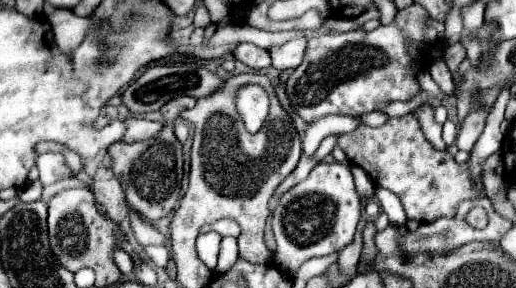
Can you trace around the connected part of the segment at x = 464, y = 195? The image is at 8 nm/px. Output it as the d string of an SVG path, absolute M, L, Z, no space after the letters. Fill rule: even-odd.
M415 113L389 119L381 127L359 125L351 133L337 135L337 147L345 151L349 161L357 163L375 185L395 193L405 209L407 219L419 223L431 223L441 217L457 213L457 205L467 199L481 197L483 181L475 179L469 171L469 163L457 163L447 151L437 151L425 139L423 129Z

